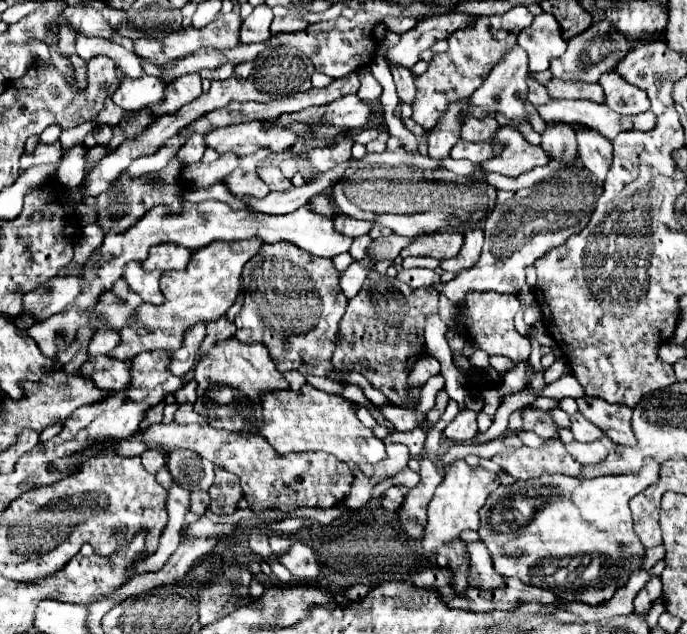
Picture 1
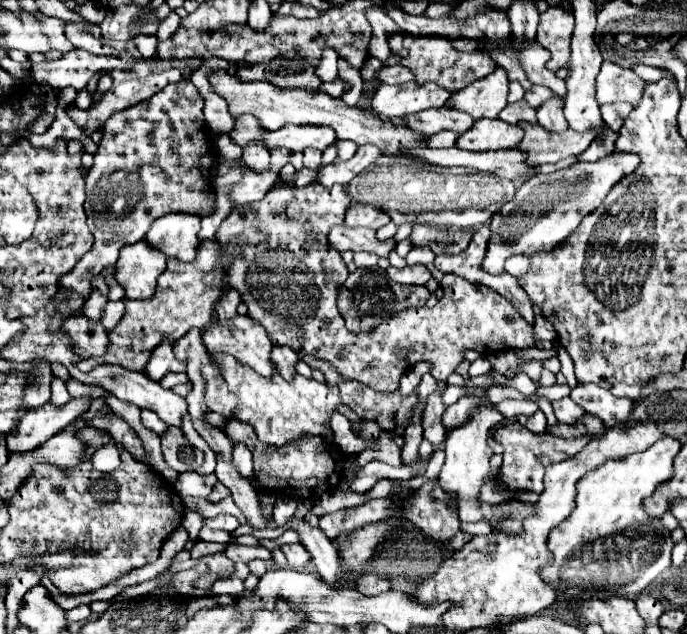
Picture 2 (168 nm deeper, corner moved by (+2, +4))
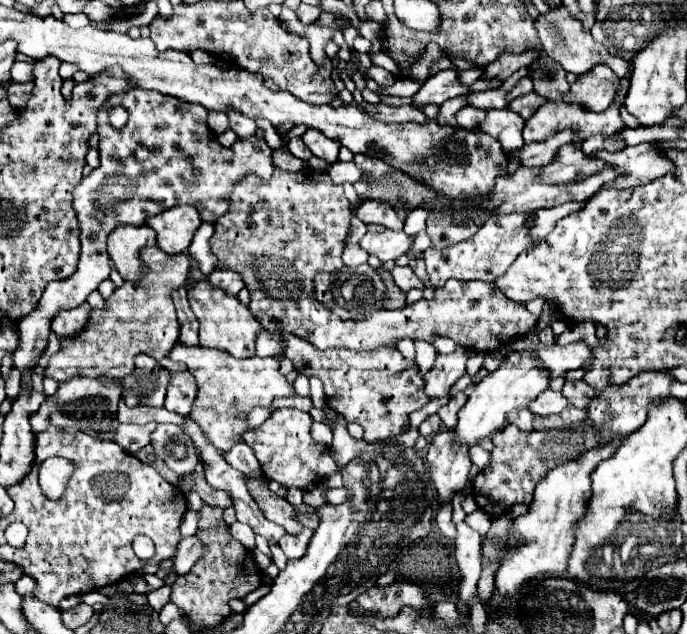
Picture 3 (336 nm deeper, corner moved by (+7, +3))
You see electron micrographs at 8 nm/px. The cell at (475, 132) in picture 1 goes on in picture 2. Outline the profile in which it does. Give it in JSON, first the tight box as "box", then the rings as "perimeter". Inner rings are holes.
{"box":[407,108,475,134],"perimeter":[[[431,108],[431,110],[423,110],[417,114],[407,116],[409,128],[417,130],[419,134],[437,134],[441,130],[453,130],[457,134],[463,134],[465,130],[469,130],[475,120],[459,110],[451,110],[451,108]]]}

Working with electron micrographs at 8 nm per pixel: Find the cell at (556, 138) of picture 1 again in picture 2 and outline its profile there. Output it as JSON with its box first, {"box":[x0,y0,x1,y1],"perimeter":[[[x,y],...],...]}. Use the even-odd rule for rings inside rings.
{"box":[537,98,567,134],"perimeter":[[[551,98],[543,106],[539,106],[537,120],[545,130],[561,134],[561,130],[567,128],[565,116],[563,116],[563,98]]]}

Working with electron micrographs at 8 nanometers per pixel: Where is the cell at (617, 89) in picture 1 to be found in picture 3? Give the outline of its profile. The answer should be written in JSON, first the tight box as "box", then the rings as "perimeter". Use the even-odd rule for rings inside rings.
{"box":[564,65,620,111],"perimeter":[[[596,65],[592,71],[580,75],[574,85],[570,85],[568,95],[564,95],[566,103],[580,103],[590,111],[604,111],[614,95],[618,93],[620,79],[606,65]]]}

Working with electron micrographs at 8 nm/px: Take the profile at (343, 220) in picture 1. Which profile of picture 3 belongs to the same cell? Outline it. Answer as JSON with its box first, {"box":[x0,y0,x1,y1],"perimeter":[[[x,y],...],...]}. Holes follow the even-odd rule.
{"box":[356,199,404,231],"perimeter":[[[366,199],[356,213],[364,223],[376,223],[376,225],[382,225],[382,227],[388,227],[394,231],[404,229],[404,219],[400,219],[396,209],[386,201]]]}

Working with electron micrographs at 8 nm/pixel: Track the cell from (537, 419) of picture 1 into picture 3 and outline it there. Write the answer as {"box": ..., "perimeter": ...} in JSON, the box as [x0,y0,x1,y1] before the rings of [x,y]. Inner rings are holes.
{"box":[508,409,532,431],"perimeter":[[[530,409],[510,411],[510,413],[508,413],[508,423],[520,427],[522,431],[532,431],[532,411],[530,411]]]}

